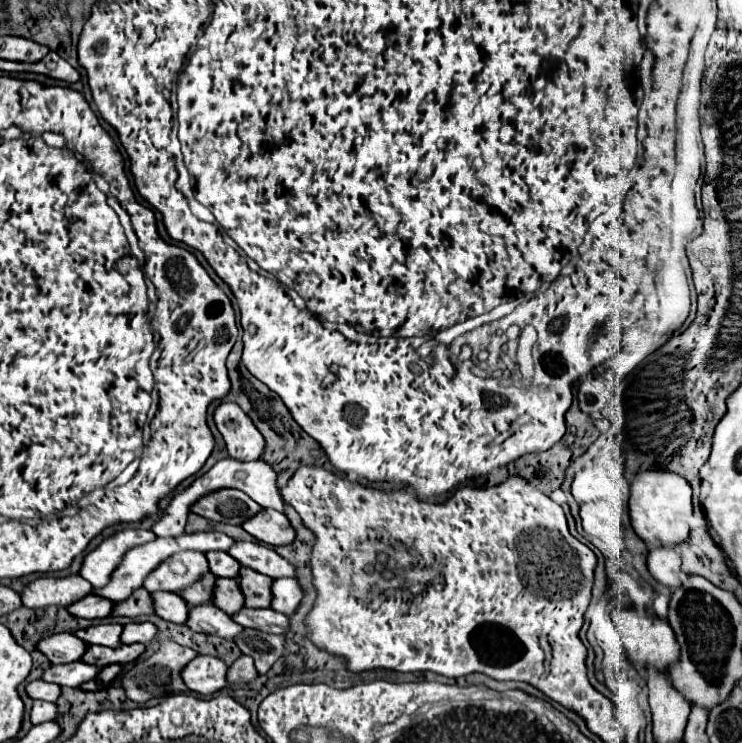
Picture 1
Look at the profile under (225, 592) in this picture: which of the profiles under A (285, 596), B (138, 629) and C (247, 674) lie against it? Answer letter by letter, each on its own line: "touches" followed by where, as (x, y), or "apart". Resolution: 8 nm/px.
A: apart
B: apart
C: apart

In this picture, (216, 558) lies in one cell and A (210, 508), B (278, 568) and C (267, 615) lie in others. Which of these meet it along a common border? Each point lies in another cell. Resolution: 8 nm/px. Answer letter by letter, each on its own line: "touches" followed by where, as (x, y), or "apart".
A: apart
B: touches (234, 558)
C: apart

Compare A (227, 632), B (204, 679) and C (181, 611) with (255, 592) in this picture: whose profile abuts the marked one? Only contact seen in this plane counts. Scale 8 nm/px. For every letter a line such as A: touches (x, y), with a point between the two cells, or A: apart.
A: apart
B: apart
C: apart

